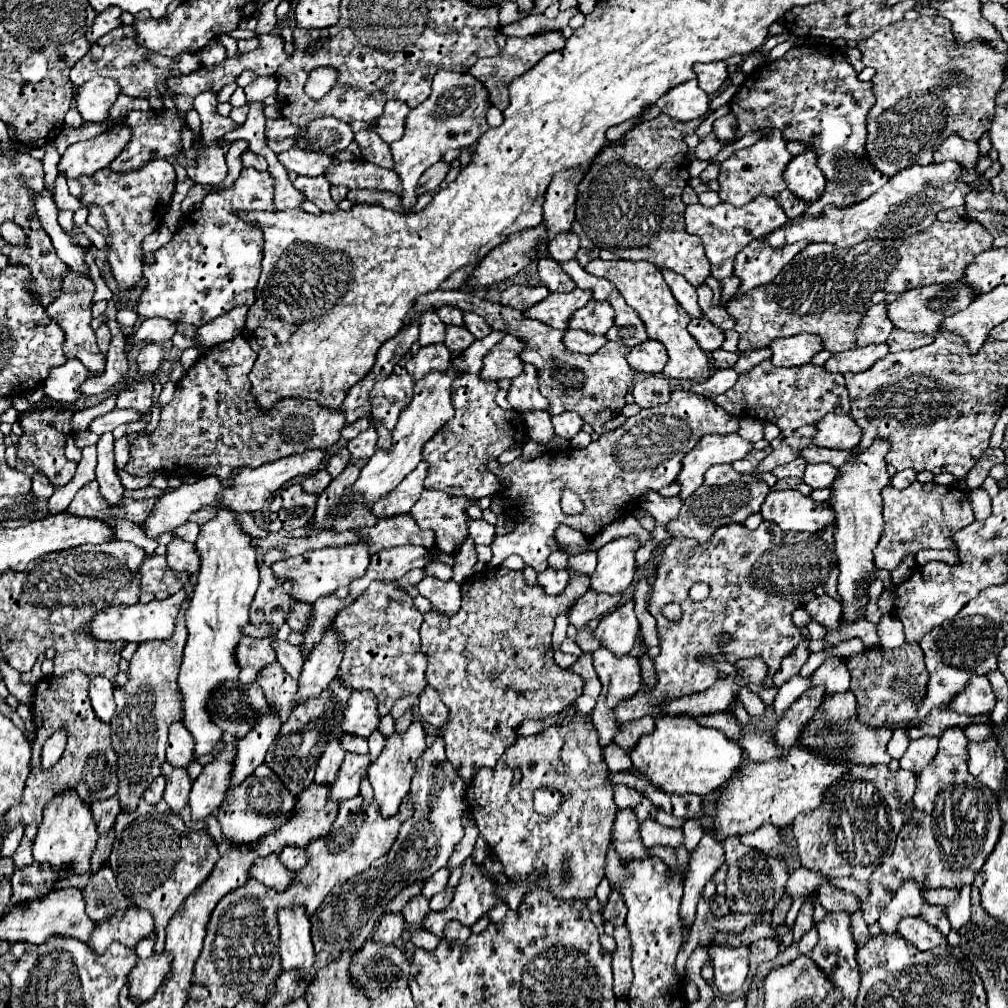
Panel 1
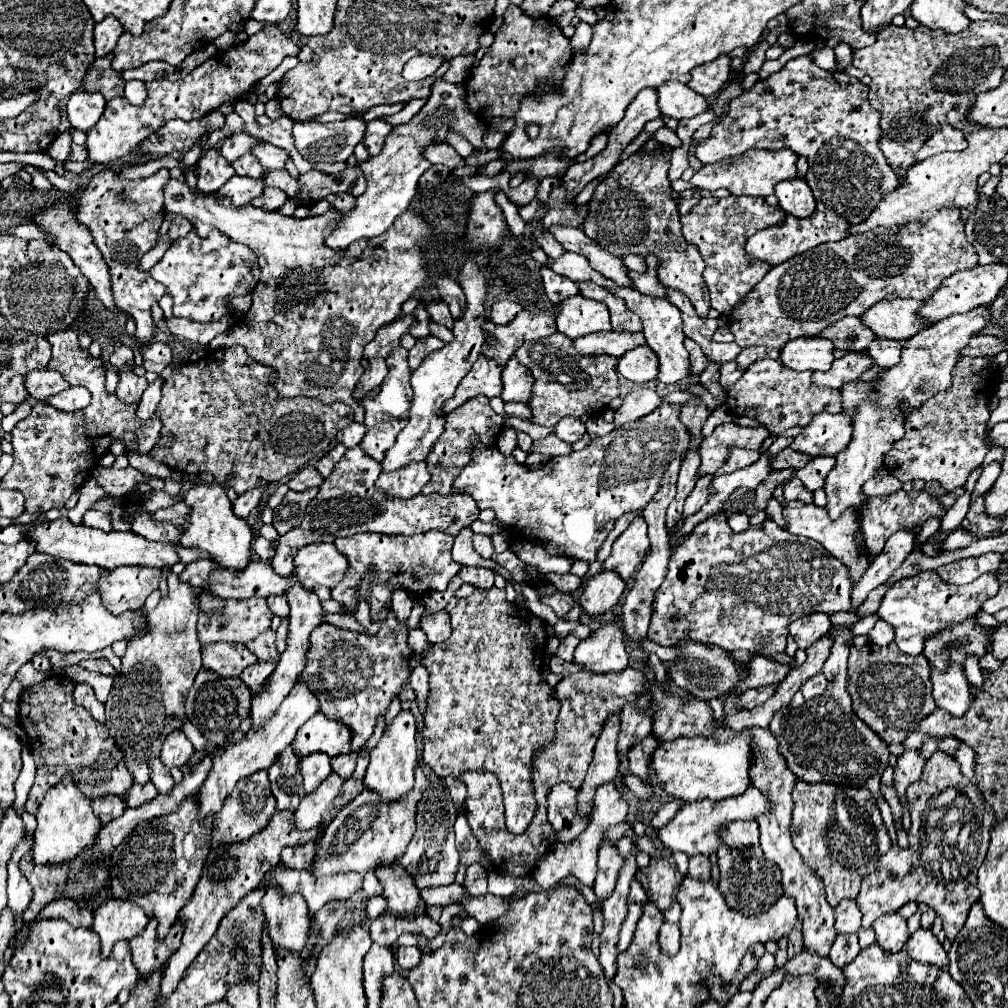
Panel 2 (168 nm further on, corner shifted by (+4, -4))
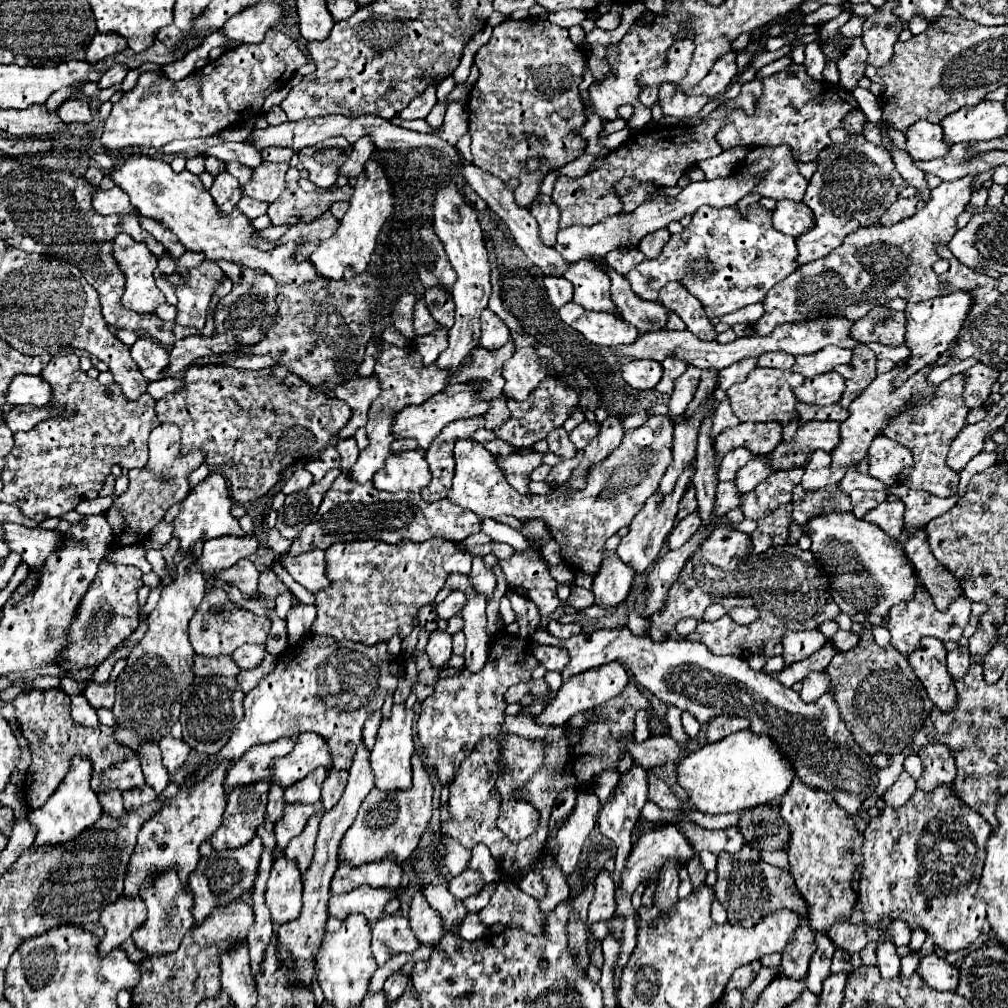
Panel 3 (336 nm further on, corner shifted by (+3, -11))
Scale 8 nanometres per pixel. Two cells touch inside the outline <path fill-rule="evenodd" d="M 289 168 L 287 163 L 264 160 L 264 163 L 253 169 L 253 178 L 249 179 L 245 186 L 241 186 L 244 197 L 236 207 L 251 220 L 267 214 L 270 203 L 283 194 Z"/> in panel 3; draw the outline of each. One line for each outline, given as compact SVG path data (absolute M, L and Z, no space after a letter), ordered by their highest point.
M264 160L264 163L253 169L253 178L249 179L245 186L241 186L242 193L251 199L273 203L283 194L289 168L287 163Z
M242 197L237 203L237 208L241 210L242 214L246 215L248 219L257 219L260 215L267 214L270 203L251 199L251 197Z

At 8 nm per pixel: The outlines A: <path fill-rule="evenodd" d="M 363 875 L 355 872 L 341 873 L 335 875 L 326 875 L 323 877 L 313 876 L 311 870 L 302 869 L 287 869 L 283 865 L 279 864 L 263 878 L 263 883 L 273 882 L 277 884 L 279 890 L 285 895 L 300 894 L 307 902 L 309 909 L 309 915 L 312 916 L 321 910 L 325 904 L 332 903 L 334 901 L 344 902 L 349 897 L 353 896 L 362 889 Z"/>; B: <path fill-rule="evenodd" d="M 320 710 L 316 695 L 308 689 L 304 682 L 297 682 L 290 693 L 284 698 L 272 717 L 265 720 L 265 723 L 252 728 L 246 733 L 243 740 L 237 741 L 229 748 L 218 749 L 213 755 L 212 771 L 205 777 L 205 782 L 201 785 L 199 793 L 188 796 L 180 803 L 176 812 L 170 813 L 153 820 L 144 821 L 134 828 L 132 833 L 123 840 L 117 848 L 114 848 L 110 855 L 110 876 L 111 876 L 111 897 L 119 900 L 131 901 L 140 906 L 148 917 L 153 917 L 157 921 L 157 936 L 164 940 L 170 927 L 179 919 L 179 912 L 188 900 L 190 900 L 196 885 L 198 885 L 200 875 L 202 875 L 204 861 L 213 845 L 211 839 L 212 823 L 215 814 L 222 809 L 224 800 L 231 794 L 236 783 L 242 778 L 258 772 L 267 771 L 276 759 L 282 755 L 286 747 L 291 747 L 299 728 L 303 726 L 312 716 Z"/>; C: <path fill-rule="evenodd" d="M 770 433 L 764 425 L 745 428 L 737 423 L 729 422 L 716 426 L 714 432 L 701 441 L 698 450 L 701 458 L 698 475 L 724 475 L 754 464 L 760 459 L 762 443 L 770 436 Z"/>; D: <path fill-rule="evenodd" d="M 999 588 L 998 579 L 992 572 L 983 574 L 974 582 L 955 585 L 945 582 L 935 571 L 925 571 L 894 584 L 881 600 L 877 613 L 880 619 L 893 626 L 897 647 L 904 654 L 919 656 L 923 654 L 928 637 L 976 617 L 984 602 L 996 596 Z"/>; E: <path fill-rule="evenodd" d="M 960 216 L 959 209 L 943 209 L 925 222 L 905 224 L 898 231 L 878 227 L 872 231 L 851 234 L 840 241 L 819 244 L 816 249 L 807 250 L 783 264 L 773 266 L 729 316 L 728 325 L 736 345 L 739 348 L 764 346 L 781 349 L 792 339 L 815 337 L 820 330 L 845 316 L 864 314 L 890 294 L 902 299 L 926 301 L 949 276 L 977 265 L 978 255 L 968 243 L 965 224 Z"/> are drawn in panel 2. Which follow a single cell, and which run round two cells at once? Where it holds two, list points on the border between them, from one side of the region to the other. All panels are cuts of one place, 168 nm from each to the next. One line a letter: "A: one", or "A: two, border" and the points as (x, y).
A: one
B: two, border (198, 794), (197, 814), (201, 818), (206, 815), (214, 815)
C: two, border (761, 451), (734, 445), (715, 474)
D: one
E: one

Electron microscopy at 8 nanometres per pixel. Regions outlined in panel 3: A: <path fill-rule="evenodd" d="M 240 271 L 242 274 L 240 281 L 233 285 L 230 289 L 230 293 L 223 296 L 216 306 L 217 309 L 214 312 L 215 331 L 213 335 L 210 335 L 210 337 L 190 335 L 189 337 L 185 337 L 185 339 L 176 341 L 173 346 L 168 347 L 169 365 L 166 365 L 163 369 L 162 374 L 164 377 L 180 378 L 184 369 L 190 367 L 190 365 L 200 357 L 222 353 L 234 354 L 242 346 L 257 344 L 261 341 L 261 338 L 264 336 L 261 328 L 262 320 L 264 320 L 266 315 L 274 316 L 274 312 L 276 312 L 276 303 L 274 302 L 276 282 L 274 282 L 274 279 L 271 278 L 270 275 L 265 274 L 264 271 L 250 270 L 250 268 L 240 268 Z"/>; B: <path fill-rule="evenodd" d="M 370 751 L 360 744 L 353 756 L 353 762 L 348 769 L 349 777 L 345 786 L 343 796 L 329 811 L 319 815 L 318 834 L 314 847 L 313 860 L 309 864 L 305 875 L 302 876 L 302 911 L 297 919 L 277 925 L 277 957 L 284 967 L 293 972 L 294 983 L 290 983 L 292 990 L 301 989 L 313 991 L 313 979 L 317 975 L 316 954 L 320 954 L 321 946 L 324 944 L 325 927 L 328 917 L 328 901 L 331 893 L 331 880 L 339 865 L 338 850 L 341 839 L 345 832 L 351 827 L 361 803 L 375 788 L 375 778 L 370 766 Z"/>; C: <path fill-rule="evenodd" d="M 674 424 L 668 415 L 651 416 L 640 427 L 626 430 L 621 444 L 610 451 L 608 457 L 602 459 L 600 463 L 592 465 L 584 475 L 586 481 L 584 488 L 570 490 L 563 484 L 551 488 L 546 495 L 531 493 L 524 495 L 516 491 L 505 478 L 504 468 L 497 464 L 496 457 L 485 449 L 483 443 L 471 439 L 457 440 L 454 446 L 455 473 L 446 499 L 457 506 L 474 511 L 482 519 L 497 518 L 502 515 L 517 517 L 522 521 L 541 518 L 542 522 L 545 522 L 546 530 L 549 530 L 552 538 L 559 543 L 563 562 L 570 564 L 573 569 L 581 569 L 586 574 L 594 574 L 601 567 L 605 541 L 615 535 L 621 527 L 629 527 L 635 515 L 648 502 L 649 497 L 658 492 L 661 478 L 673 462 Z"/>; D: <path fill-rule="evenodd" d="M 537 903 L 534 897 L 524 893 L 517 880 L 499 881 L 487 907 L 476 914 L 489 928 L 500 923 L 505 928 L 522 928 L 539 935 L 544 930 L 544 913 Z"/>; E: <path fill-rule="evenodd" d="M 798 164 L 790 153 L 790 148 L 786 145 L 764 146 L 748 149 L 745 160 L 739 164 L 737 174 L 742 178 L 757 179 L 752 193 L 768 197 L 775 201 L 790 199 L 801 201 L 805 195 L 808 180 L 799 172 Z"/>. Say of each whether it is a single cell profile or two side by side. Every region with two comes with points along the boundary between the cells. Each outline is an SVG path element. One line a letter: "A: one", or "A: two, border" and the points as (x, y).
A: one
B: one
C: one
D: one
E: one

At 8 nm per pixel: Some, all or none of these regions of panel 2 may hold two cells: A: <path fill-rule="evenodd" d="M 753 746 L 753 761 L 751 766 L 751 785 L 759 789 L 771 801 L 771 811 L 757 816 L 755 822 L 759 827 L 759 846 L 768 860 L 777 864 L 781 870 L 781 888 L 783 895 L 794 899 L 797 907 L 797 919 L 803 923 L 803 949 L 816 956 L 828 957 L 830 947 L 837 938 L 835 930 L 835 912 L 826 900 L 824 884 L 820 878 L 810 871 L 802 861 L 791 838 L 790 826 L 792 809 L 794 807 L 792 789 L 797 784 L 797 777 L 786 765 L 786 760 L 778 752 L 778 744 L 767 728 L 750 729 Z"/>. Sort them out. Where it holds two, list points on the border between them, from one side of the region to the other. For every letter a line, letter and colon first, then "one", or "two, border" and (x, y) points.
A: one

